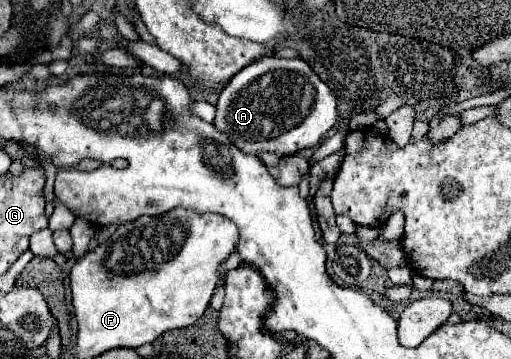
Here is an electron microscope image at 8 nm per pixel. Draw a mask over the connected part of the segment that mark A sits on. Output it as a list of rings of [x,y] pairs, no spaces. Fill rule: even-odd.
[[[276,56],[260,58],[240,70],[236,78],[228,82],[228,86],[220,92],[218,104],[216,104],[216,120],[214,126],[228,134],[230,140],[234,140],[234,146],[240,148],[244,154],[276,154],[276,156],[292,156],[298,150],[316,146],[324,134],[336,124],[338,110],[336,110],[336,98],[332,90],[312,72],[312,68],[304,60],[284,60]]]

